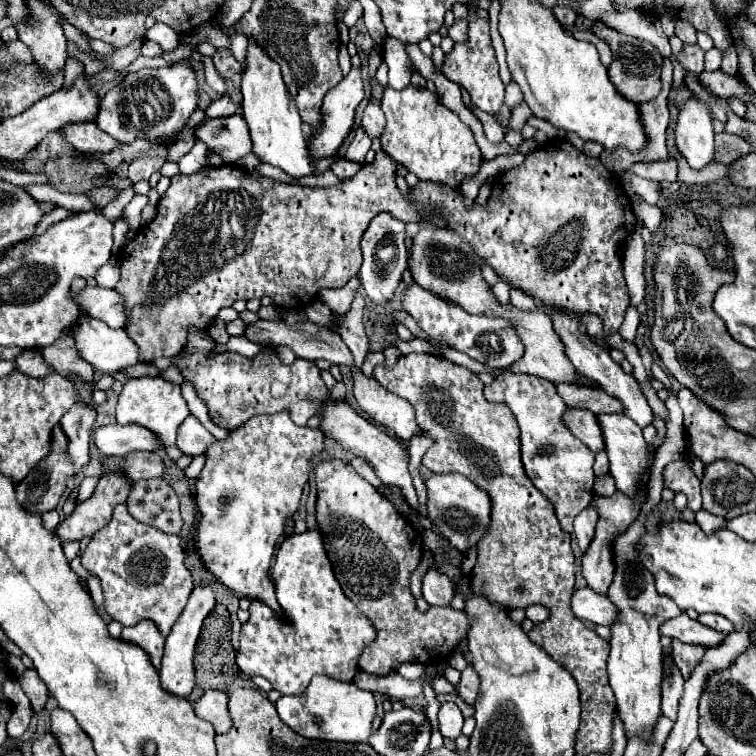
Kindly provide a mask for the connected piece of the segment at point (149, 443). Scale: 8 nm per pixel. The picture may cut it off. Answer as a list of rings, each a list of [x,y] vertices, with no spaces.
[[[136,424],[98,426],[92,430],[92,442],[98,448],[98,452],[104,456],[126,456],[128,452],[134,452],[134,450],[154,452],[162,448],[156,436],[152,436],[152,432]]]

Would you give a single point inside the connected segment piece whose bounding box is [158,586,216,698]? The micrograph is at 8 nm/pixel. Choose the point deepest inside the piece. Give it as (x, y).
(177, 673)

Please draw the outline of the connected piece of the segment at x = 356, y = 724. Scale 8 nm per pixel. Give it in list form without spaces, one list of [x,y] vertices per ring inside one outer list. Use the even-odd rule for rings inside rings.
[[[314,676],[302,696],[282,696],[275,707],[281,720],[300,736],[328,742],[366,742],[376,716],[372,692],[360,690],[352,682],[330,680],[328,676]]]

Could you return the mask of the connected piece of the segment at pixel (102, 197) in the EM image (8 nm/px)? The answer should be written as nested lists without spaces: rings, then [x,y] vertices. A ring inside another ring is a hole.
[[[96,188],[96,190],[88,192],[86,196],[88,196],[92,202],[96,202],[98,206],[106,206],[110,200],[114,200],[114,198],[118,196],[118,192],[112,190],[112,188]]]

